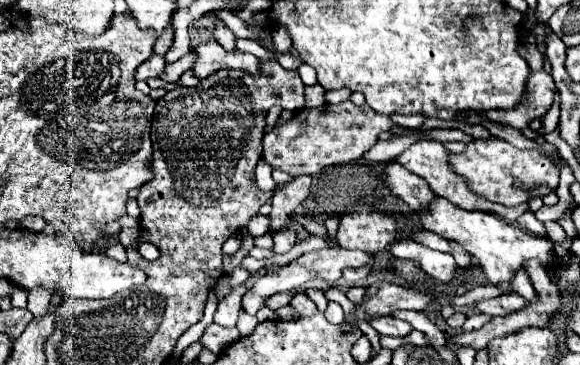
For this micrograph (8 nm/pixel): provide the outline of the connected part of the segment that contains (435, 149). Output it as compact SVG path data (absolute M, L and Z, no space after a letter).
M422 139L422 141L416 141L414 145L410 145L396 161L406 167L408 171L420 175L422 179L428 181L428 185L432 187L432 191L438 195L438 197L444 197L448 199L450 203L462 207L462 209L484 209L488 213L494 213L506 221L516 221L522 213L526 213L528 205L518 205L518 207L504 207L500 203L488 203L486 199L482 199L482 195L476 195L476 191L468 191L468 183L464 183L464 179L460 179L460 175L456 175L452 171L452 163L450 163L450 157L452 153L438 141L428 141L428 139Z

